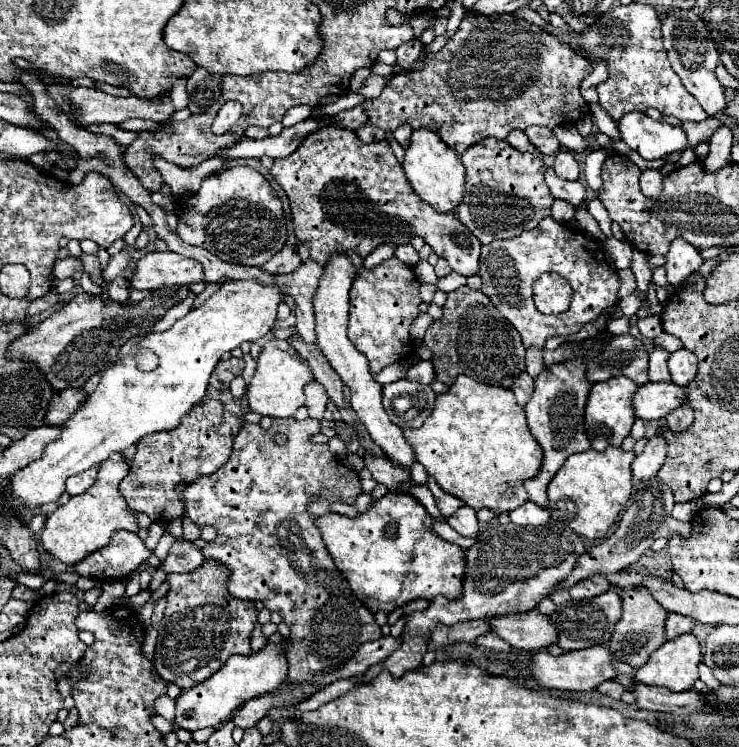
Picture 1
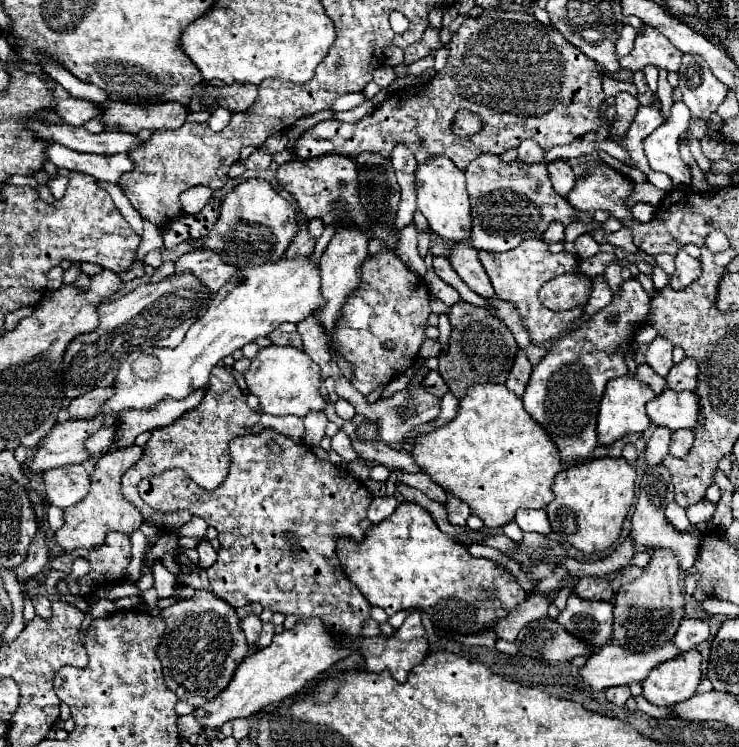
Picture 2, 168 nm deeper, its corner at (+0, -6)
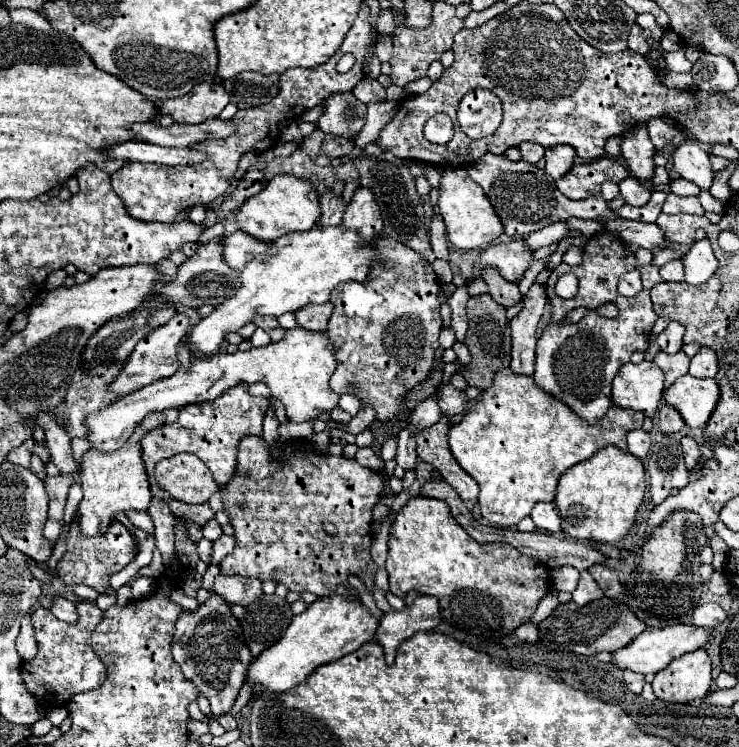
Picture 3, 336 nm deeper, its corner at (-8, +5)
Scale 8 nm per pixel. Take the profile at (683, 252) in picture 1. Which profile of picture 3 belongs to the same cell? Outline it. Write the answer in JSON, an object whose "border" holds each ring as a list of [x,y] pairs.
{"border":[[[708,239],[696,241],[690,247],[690,251],[682,257],[682,263],[684,263],[684,273],[686,273],[686,283],[690,285],[700,285],[708,281],[718,269],[718,261],[712,253],[712,245]]]}

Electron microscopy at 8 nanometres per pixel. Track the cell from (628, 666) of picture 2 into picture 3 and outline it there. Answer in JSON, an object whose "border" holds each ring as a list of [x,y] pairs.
{"border":[[[682,623],[668,625],[664,629],[644,631],[630,645],[612,653],[612,665],[616,665],[618,669],[630,669],[630,671],[636,671],[642,675],[658,673],[658,671],[666,669],[672,659],[676,659],[688,651],[696,651],[696,649],[704,647],[706,641],[710,641],[710,637],[712,637],[712,633],[708,629],[694,627],[694,625],[682,625]]]}

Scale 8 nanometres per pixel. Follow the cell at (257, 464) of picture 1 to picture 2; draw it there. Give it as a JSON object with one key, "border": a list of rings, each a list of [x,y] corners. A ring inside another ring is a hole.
{"border":[[[268,428],[262,434],[238,436],[230,442],[230,472],[216,490],[208,492],[194,484],[184,470],[170,468],[162,474],[144,478],[138,484],[138,492],[142,500],[158,512],[166,514],[188,510],[218,530],[218,560],[206,570],[218,598],[226,600],[234,608],[258,600],[264,608],[272,608],[274,612],[298,614],[300,622],[310,616],[320,616],[324,624],[354,650],[362,644],[360,630],[364,620],[370,618],[370,602],[348,580],[344,566],[336,556],[336,540],[340,536],[356,536],[356,542],[362,542],[364,530],[358,524],[366,518],[372,496],[360,480],[350,476],[346,468],[318,460],[308,446],[296,444]],[[268,442],[276,442],[280,446],[278,456],[270,452]]]}

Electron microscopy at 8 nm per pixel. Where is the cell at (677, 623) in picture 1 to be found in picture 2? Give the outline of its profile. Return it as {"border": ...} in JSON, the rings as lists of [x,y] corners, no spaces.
{"border":[[[686,618],[682,620],[676,636],[674,636],[674,644],[678,648],[682,648],[682,652],[696,648],[700,642],[704,642],[710,636],[710,626],[706,620],[702,618]]]}

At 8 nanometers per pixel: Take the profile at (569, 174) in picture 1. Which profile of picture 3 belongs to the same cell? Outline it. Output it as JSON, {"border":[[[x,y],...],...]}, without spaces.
{"border":[[[556,145],[556,147],[546,149],[546,167],[544,167],[544,171],[548,175],[552,175],[552,179],[564,177],[574,165],[574,155],[576,155],[574,147],[570,147],[570,145]]]}

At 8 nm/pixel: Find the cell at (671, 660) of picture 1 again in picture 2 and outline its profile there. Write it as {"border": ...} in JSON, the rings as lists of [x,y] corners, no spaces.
{"border":[[[694,648],[684,652],[678,660],[658,664],[642,682],[642,696],[656,706],[674,706],[694,696],[702,678],[702,656]]]}

